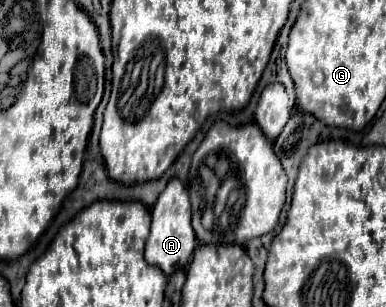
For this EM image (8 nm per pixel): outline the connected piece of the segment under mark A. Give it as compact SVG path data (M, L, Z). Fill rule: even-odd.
M172 179L166 189L160 193L156 205L152 207L152 227L146 241L146 261L150 265L160 267L166 275L172 275L178 269L184 269L188 261L192 259L192 253L198 245L194 229L192 229L192 215L190 215L190 197L186 187L180 183L180 179Z

